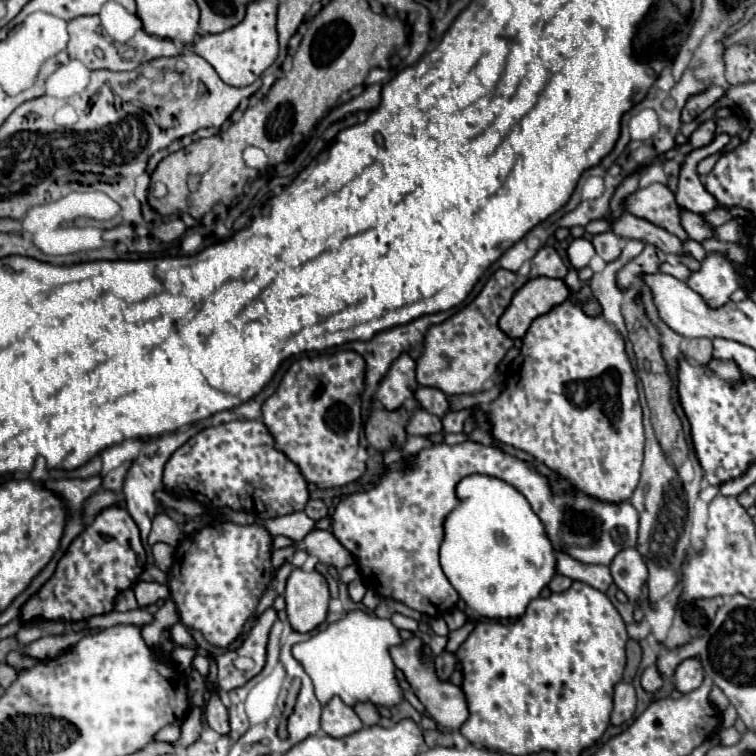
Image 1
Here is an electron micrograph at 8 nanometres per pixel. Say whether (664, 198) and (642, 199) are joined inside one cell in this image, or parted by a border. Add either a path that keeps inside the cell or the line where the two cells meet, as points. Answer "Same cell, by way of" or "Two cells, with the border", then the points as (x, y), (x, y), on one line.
Same cell, by way of (653, 201)

